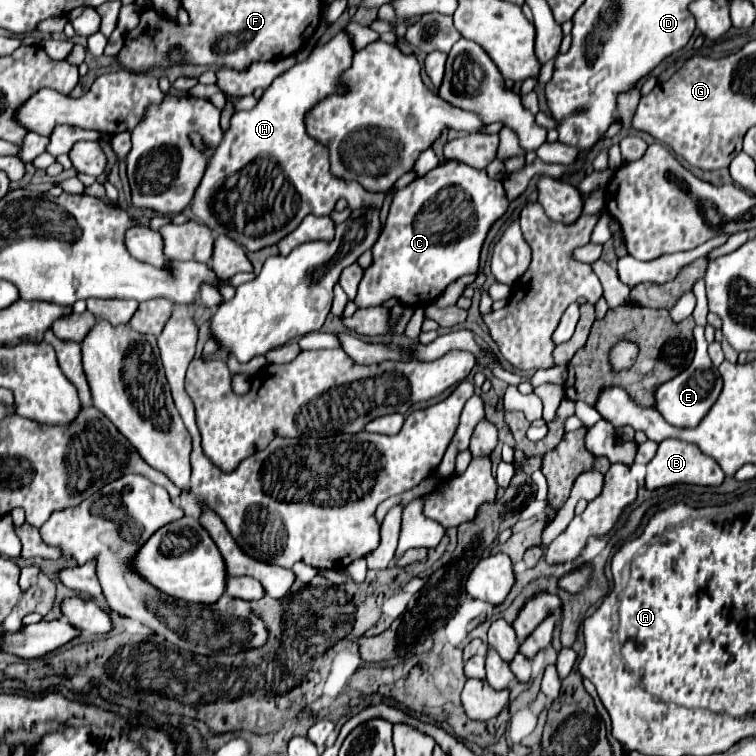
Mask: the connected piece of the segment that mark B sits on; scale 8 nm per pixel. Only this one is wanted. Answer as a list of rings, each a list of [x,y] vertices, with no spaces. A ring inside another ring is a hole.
[[[664,440],[658,446],[656,456],[648,462],[646,466],[646,488],[650,492],[664,488],[664,486],[672,486],[672,484],[696,484],[696,486],[720,486],[724,482],[724,474],[720,470],[720,466],[712,460],[706,458],[706,454],[702,454],[698,450],[698,446],[682,442],[682,440]]]

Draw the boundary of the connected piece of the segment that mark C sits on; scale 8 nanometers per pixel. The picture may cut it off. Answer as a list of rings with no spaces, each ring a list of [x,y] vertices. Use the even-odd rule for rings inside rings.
[[[458,160],[440,162],[426,176],[412,180],[402,192],[398,192],[390,204],[386,228],[372,246],[374,264],[364,270],[362,286],[358,288],[358,298],[354,300],[358,308],[380,306],[388,298],[398,298],[404,306],[432,304],[446,286],[460,276],[478,274],[480,270],[480,250],[486,236],[496,220],[508,212],[508,198],[502,180],[494,180],[486,170],[476,170]]]

